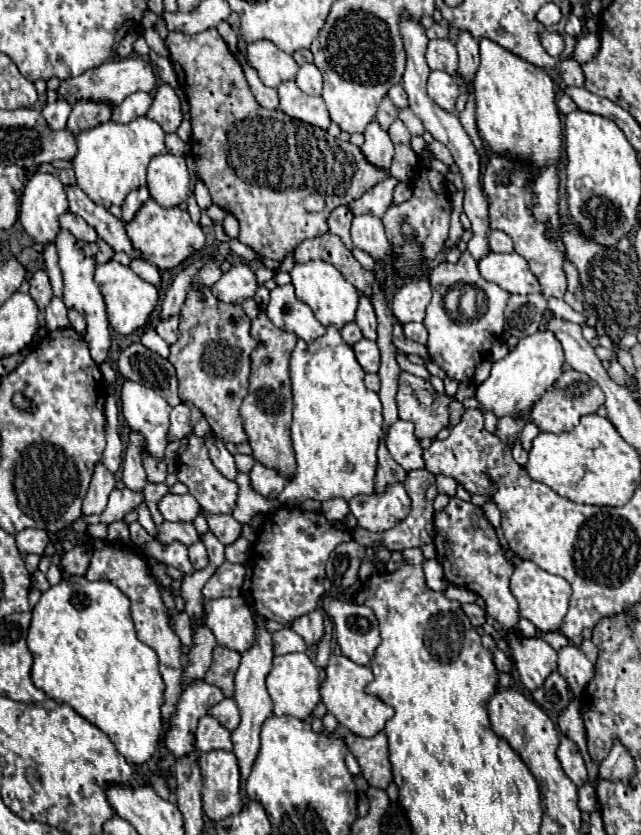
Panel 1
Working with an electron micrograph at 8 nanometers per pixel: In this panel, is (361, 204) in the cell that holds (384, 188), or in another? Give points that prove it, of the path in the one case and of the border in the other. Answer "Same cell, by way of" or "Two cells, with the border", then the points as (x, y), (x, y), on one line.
Same cell, by way of (373, 200)

